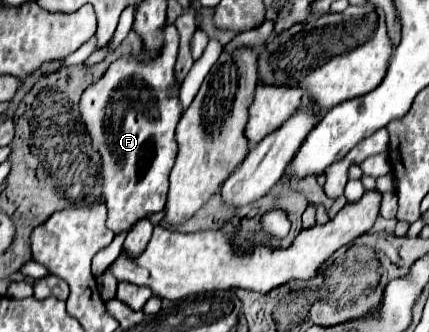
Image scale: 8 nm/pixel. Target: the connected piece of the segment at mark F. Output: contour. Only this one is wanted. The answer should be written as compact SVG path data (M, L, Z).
M166 26L164 48L156 60L144 62L142 58L134 58L134 56L120 58L108 68L108 72L98 82L94 82L82 94L82 102L80 102L82 120L86 122L86 130L92 138L94 150L102 156L102 188L108 206L106 226L114 234L130 232L136 222L164 210L166 194L168 194L168 174L178 154L174 130L182 114L182 106L178 98L168 96L168 88L174 86L176 54L178 54L178 32L174 26Z

